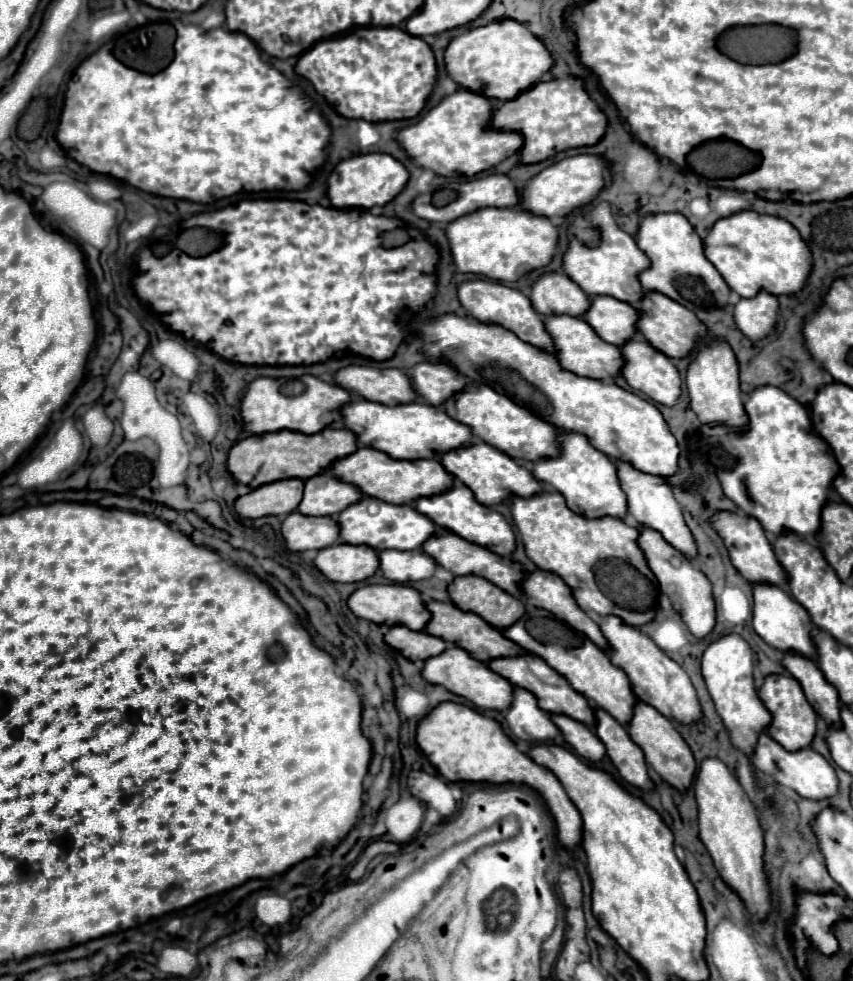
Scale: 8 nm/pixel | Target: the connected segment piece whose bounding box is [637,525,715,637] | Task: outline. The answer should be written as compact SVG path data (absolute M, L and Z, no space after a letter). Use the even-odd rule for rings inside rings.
M645 525L639 529L637 545L641 547L641 551L645 555L645 561L647 561L649 569L655 573L661 593L669 597L671 605L679 611L679 615L687 623L689 631L695 637L705 637L707 633L711 633L711 629L715 625L715 601L713 601L713 595L711 595L709 579L691 563L691 559L687 555L677 551L657 531L653 531Z

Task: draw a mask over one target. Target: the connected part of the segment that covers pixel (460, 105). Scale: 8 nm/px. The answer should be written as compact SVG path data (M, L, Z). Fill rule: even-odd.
M459 89L429 109L417 123L399 129L397 143L421 169L433 171L441 177L473 177L517 153L523 145L519 133L495 131L489 127L491 111L491 101L487 97Z

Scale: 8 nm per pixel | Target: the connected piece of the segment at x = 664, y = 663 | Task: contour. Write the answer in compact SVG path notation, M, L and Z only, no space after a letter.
M617 615L601 617L599 629L609 643L607 655L609 655L611 663L621 667L627 673L629 685L631 685L633 693L637 695L637 699L653 705L661 715L665 715L673 721L679 721L679 723L689 725L689 723L695 723L697 719L701 719L701 707L697 701L697 693L695 693L687 673L673 659L669 659L645 633L641 633L635 627L629 627L621 619L617 619Z

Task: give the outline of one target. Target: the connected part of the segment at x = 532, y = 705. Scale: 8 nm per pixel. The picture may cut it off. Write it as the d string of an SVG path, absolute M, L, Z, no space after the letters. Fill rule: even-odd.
M513 687L513 701L505 713L509 731L525 741L541 743L559 735L559 729L549 719L549 713L537 707L535 697L521 689Z

